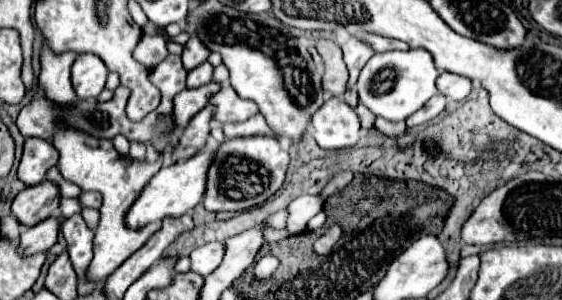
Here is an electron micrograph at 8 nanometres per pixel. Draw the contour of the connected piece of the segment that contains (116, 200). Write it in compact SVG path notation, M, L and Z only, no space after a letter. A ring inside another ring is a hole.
M56 123L54 147L60 153L58 165L60 165L62 175L68 181L76 183L82 191L100 192L104 197L102 207L100 207L100 223L98 223L96 237L94 237L94 259L88 267L90 279L104 281L114 269L118 269L132 253L136 253L160 229L158 223L152 223L138 231L130 231L124 225L124 217L126 217L128 207L134 203L134 199L142 191L142 187L164 165L164 153L160 153L154 161L150 161L150 159L134 161L130 157L122 157L114 149L112 141L102 141L102 139L90 137L84 131L70 129L68 125L62 125L62 123Z

